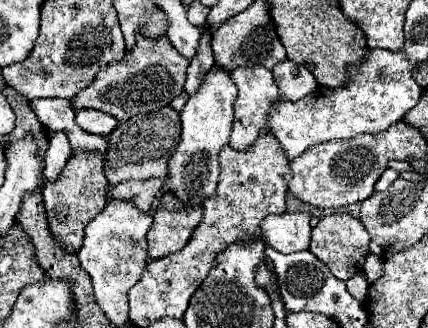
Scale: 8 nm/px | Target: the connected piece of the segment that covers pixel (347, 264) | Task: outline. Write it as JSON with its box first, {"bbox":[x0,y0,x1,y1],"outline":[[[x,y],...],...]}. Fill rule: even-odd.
{"bbox":[310,214,370,280],"outline":[[[332,214],[332,216],[322,218],[312,228],[310,252],[318,260],[322,260],[338,280],[348,280],[348,278],[362,272],[364,260],[366,260],[366,256],[370,252],[368,244],[370,244],[370,236],[368,236],[364,224],[358,218],[354,218],[350,214]]]}

